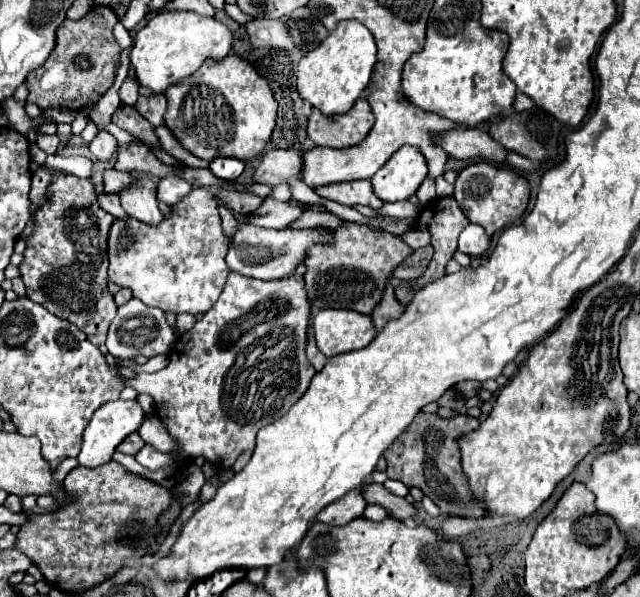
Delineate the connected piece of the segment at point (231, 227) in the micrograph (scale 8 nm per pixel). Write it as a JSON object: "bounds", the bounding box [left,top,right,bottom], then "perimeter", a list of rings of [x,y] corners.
{"bounds":[219,206,239,241],"perimeter":[[[220,206],[219,212],[222,219],[223,232],[229,241],[231,241],[239,228],[239,222],[235,218],[233,212],[230,209],[225,208],[225,206]]]}

